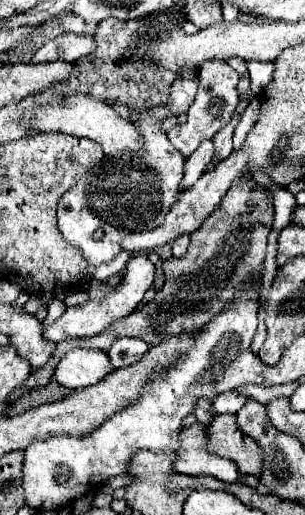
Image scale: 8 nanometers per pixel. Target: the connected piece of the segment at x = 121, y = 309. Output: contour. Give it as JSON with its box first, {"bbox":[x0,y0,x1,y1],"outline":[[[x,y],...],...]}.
{"bbox":[44,255,156,343],"outline":[[[146,255],[132,257],[126,265],[126,275],[122,273],[122,281],[120,281],[120,285],[116,285],[116,289],[112,289],[102,299],[94,299],[94,301],[86,301],[84,305],[68,307],[66,313],[58,321],[54,321],[52,325],[48,325],[44,329],[44,337],[58,343],[58,341],[64,341],[68,337],[76,339],[76,337],[92,337],[92,335],[102,333],[116,319],[130,315],[142,303],[144,293],[154,287],[154,281],[156,281],[156,265]]]}

